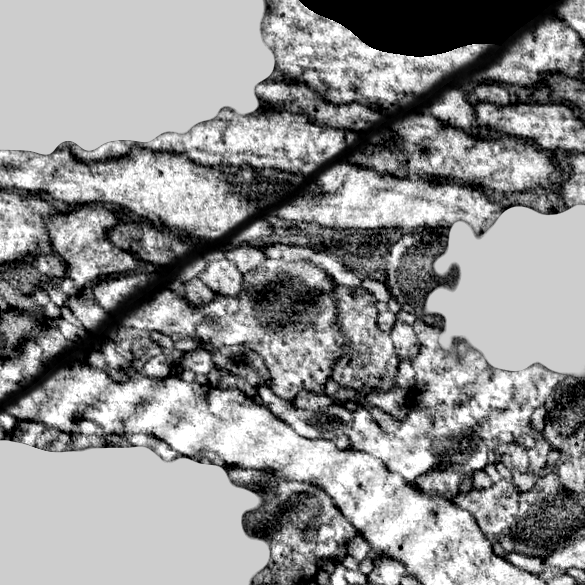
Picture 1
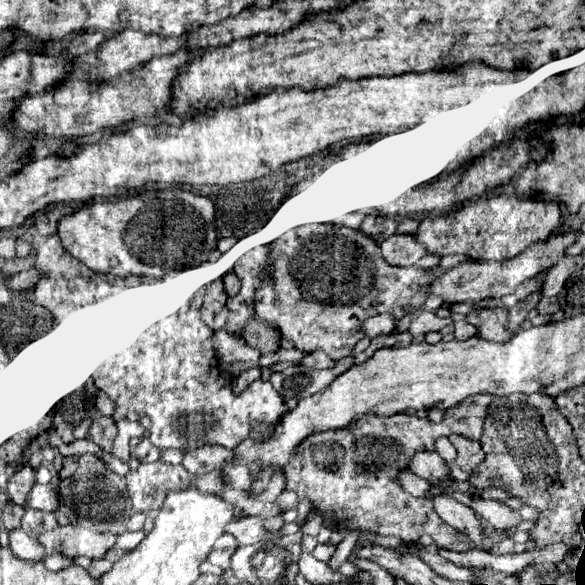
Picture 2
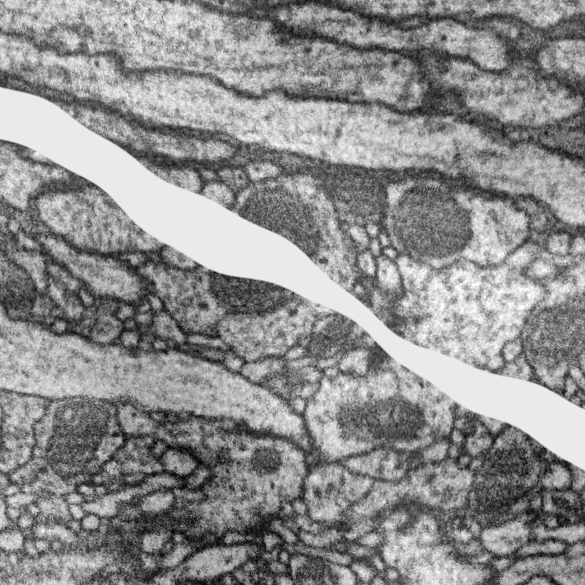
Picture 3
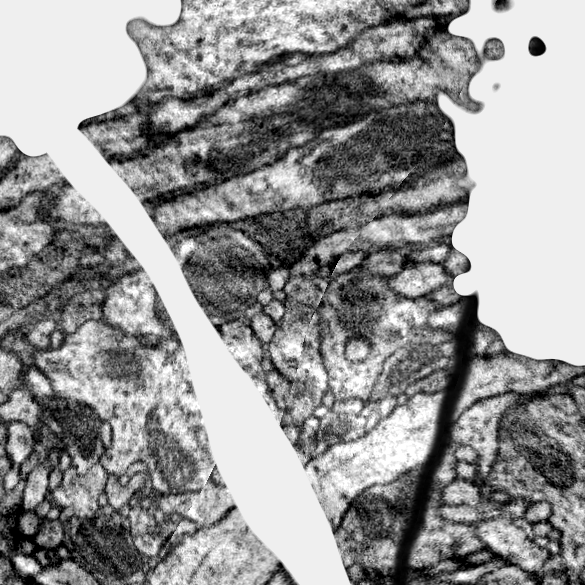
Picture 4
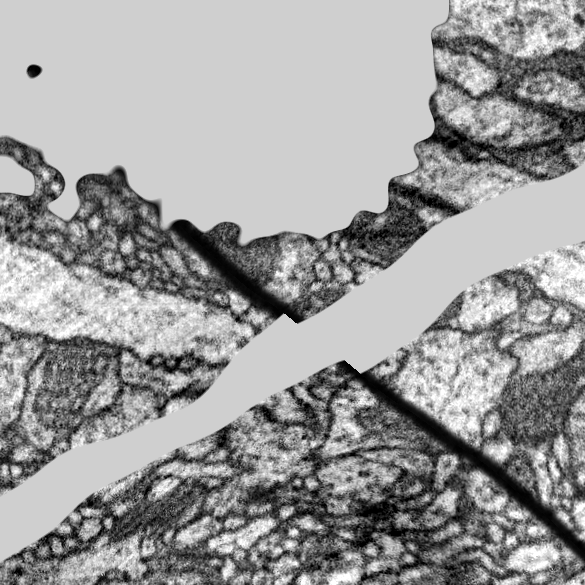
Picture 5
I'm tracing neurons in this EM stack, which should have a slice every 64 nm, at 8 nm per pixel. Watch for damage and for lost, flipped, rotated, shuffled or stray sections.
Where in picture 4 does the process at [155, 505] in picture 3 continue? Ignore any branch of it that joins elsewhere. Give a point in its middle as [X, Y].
[505, 541]

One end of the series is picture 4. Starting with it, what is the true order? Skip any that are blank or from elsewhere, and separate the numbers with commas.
4, 1, 2, 3, 5

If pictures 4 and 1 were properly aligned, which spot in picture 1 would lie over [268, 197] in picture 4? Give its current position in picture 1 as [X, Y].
[368, 207]

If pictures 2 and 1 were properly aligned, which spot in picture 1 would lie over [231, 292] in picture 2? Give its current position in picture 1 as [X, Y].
[386, 331]

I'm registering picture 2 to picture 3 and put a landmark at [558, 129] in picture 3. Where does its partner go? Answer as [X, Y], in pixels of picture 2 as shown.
[27, 140]

